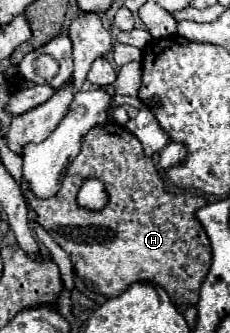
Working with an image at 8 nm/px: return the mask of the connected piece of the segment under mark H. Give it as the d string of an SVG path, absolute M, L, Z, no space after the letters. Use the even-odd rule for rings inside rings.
M109 123L93 127L55 197L37 199L25 181L21 189L37 211L37 221L69 253L75 271L89 287L97 285L95 289L101 289L103 295L115 297L129 285L145 281L163 287L177 307L197 305L199 287L211 267L211 245L195 213L207 201L199 195L167 193L151 157L143 153L139 139L125 127ZM87 177L97 177L107 187L109 203L103 211L79 209L75 201Z

